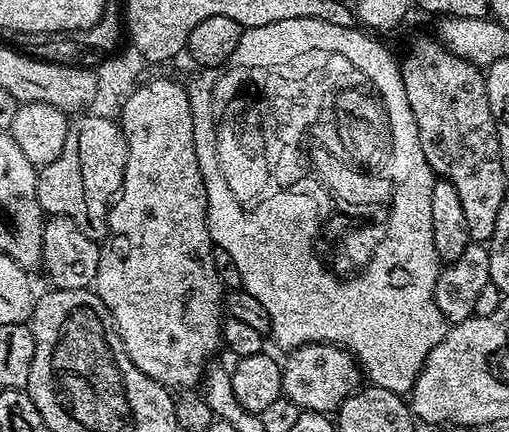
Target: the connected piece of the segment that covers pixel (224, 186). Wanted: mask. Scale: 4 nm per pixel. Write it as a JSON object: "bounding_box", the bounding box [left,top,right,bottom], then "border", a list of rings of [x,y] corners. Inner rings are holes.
{"bounding_box":[188,20,446,394],"border":[[[283,20],[243,29],[239,51],[242,56],[244,52],[248,64],[233,63],[225,67],[212,84],[216,92],[192,90],[188,93],[194,122],[194,146],[206,186],[212,243],[234,258],[242,288],[266,306],[272,323],[270,336],[276,339],[277,346],[283,350],[317,342],[346,346],[355,355],[363,375],[367,379],[369,376],[375,387],[408,394],[416,385],[416,375],[424,360],[446,335],[446,321],[436,305],[436,279],[442,271],[442,261],[434,246],[434,222],[430,220],[434,173],[422,154],[418,126],[406,96],[398,60],[378,41],[371,40],[367,31],[356,31],[355,27],[343,28],[321,20]]]}

